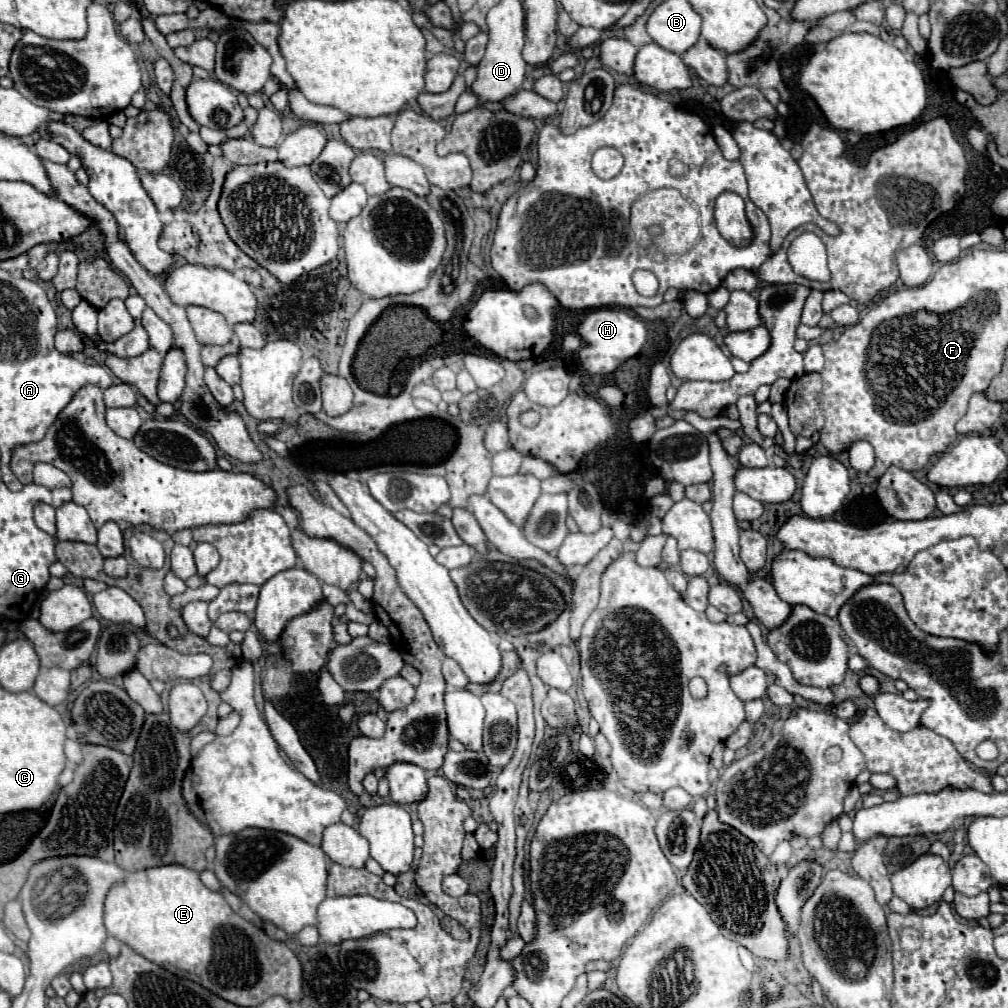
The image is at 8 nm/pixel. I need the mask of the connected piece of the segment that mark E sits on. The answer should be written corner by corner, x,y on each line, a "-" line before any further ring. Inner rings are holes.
171,863
129,873
123,883
115,883
115,887
111,887
107,893
103,919
107,933
129,945
139,955
171,969
179,977
207,987
235,1005
259,1005
273,995
281,995
287,1001
299,1001
303,997
301,963
297,955
283,941
271,939
261,927
239,917
227,905
223,895
207,889
201,883
199,873
191,871
189,867

